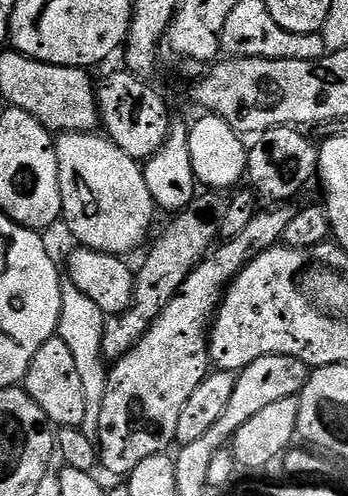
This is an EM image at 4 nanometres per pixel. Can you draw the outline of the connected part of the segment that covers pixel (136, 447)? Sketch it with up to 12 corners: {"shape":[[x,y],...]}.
{"shape":[[258,210],[108,368],[95,440],[128,477],[174,446],[229,284],[284,240]]}

